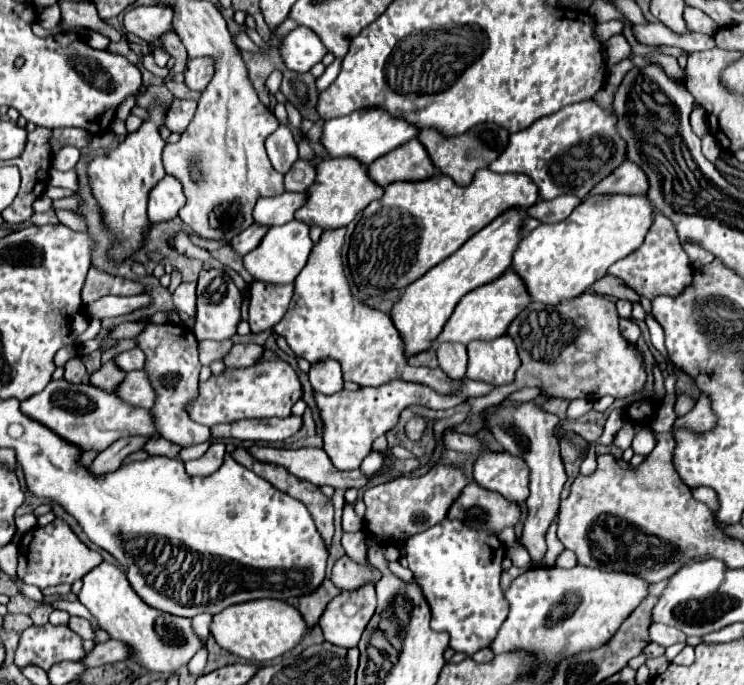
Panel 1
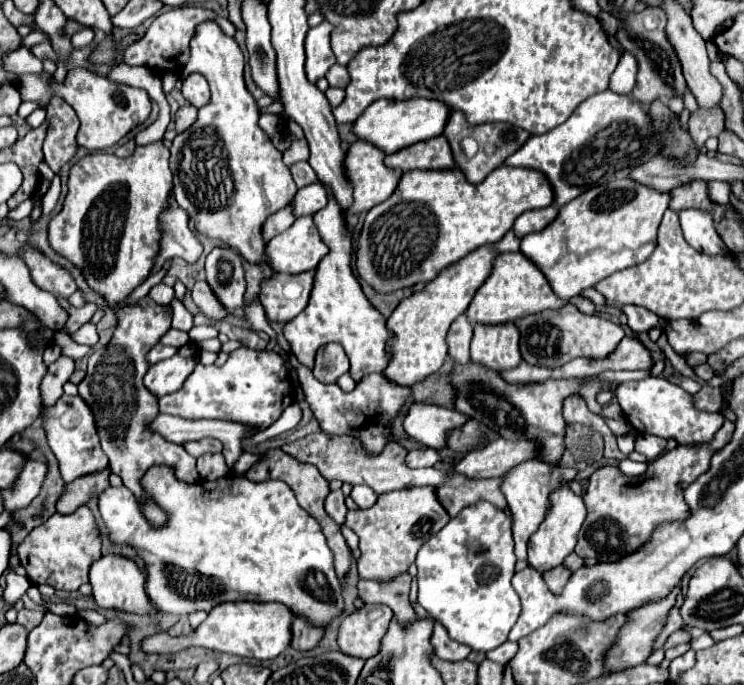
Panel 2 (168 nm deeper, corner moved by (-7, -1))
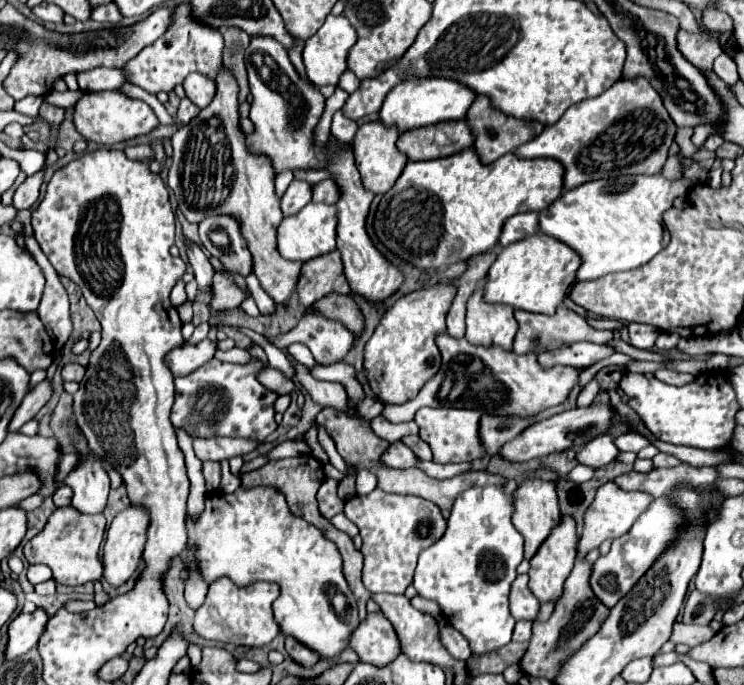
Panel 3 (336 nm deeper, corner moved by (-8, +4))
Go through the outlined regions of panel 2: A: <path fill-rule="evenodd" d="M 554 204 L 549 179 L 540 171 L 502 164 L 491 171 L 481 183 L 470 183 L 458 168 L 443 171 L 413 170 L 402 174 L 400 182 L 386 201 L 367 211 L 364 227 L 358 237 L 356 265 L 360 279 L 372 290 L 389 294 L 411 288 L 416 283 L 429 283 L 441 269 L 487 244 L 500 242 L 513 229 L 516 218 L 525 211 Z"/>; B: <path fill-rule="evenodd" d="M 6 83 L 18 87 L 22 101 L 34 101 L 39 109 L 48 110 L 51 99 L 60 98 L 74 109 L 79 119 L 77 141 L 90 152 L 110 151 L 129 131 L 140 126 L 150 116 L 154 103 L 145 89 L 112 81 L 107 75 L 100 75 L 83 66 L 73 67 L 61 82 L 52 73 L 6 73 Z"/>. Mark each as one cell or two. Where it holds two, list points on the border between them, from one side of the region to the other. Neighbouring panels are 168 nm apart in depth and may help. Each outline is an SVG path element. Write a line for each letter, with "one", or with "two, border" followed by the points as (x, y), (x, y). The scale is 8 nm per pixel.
A: one
B: one

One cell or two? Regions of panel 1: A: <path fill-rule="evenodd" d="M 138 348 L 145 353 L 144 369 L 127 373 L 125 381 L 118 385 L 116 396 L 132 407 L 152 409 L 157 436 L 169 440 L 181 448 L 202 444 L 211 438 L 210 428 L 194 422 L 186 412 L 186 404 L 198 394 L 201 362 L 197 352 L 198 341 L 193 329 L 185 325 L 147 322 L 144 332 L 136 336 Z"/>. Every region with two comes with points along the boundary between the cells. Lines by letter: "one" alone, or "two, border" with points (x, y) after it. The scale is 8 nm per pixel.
A: two, border (144, 368), (155, 392), (152, 409)

